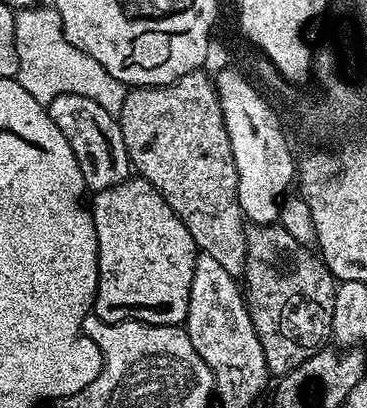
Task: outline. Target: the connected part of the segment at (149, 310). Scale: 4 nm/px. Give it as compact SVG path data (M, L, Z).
M129 177L125 181L121 181L121 185L113 185L104 191L94 192L92 199L95 200L90 200L89 210L93 217L93 225L97 229L97 249L99 250L99 280L97 281L93 314L106 323L124 323L126 319L132 319L138 323L152 323L166 327L182 324L186 320L189 309L189 289L193 285L193 269L197 254L197 248L189 229L185 229L185 225L177 217L177 213L173 213L173 209L169 209L165 197L161 197L161 193L157 189L153 189L153 185L149 185L149 181L145 181L142 177Z

